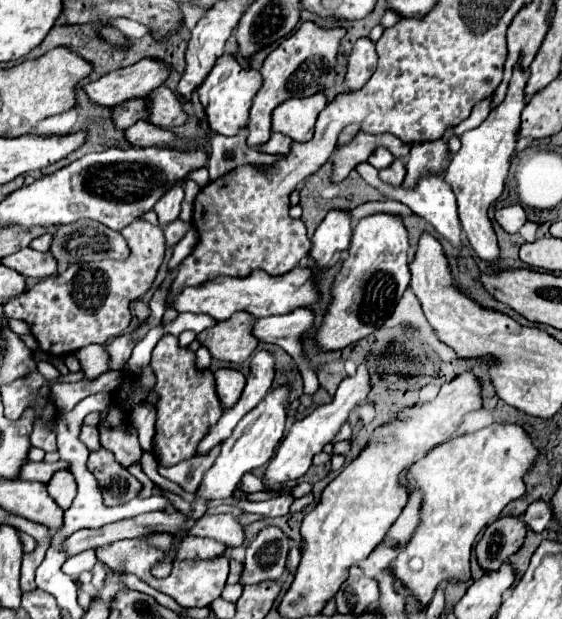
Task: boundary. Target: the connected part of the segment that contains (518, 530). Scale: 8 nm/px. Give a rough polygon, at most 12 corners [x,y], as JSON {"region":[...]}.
{"region":[[502,516],[486,526],[476,556],[498,570],[526,538],[520,516]]}

